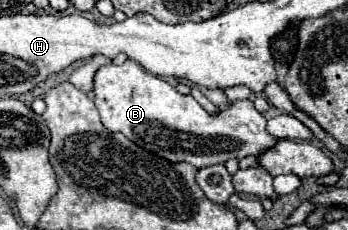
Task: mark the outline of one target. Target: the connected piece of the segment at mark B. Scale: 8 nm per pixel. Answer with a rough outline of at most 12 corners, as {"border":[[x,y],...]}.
{"border":[[134,60],[102,66],[102,124],[198,170],[276,144],[252,100],[210,116]]}

